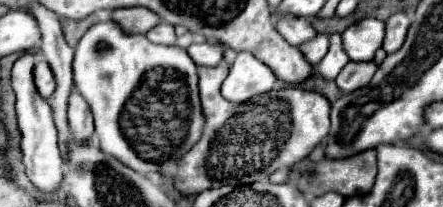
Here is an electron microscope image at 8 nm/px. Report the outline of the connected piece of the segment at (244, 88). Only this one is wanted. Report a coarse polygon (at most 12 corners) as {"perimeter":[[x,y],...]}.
{"perimeter":[[241,51],[221,95],[245,103],[277,85],[275,73]]}

